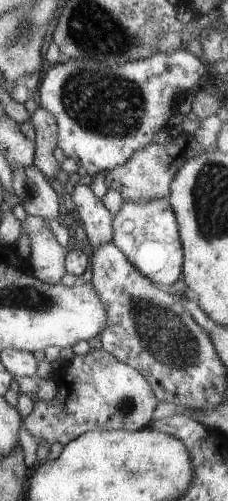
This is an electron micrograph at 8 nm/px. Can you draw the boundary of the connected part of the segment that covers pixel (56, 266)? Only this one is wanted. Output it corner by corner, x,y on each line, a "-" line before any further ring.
28,216
21,222
21,236
26,234
31,242
31,255
27,260
29,271
40,282
57,285
65,271
66,248
56,241
48,222
38,216

